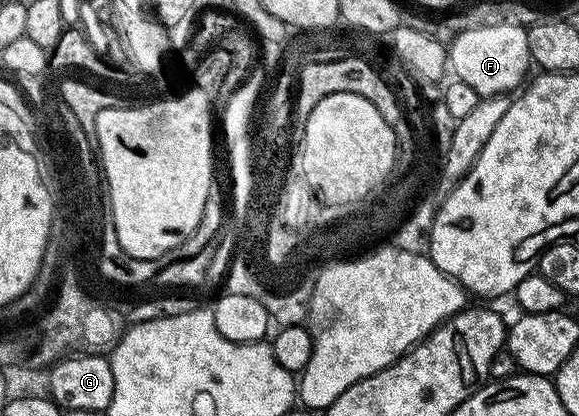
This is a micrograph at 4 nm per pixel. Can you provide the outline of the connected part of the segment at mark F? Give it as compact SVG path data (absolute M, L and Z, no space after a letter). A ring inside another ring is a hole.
M511 22L480 26L480 30L464 30L464 34L448 46L448 68L457 79L468 82L480 98L510 94L513 88L521 89L527 79L526 71L532 68L526 28Z

